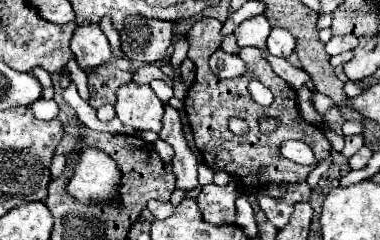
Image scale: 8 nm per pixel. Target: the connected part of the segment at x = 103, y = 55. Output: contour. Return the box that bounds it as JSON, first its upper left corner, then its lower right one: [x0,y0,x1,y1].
[70,24,112,72]

